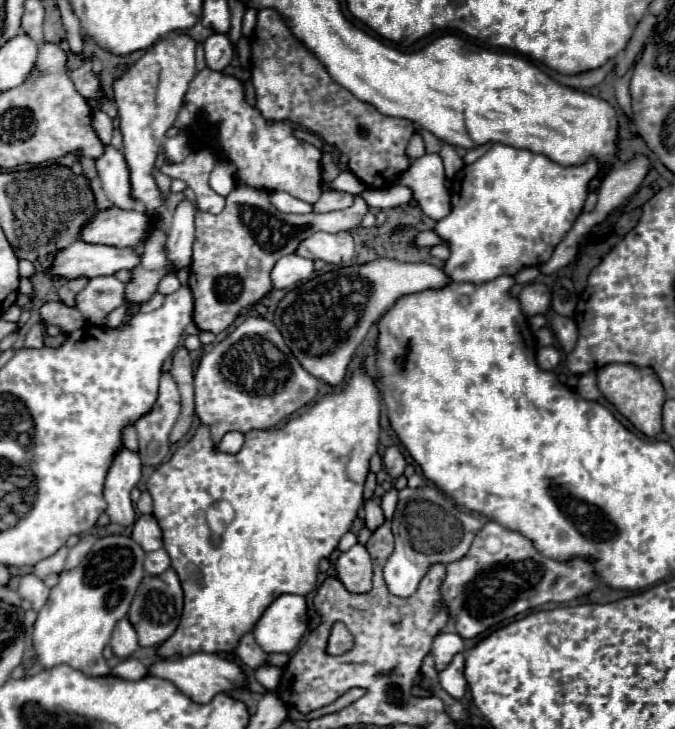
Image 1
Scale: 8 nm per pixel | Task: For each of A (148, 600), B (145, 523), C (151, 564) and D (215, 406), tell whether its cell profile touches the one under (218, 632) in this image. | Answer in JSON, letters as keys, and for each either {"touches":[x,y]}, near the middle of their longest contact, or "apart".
{"A":{"touches":[182,605]},"B":{"touches":[159,528]},"C":{"touches":[168,555]},"D":{"touches":[270,428]}}

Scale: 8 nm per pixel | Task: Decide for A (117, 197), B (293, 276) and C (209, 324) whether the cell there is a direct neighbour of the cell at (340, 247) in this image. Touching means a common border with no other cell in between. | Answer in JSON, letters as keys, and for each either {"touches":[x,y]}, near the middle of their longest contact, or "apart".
{"A":"apart","B":{"touches":[303,257]},"C":{"touches":[321,231]}}

